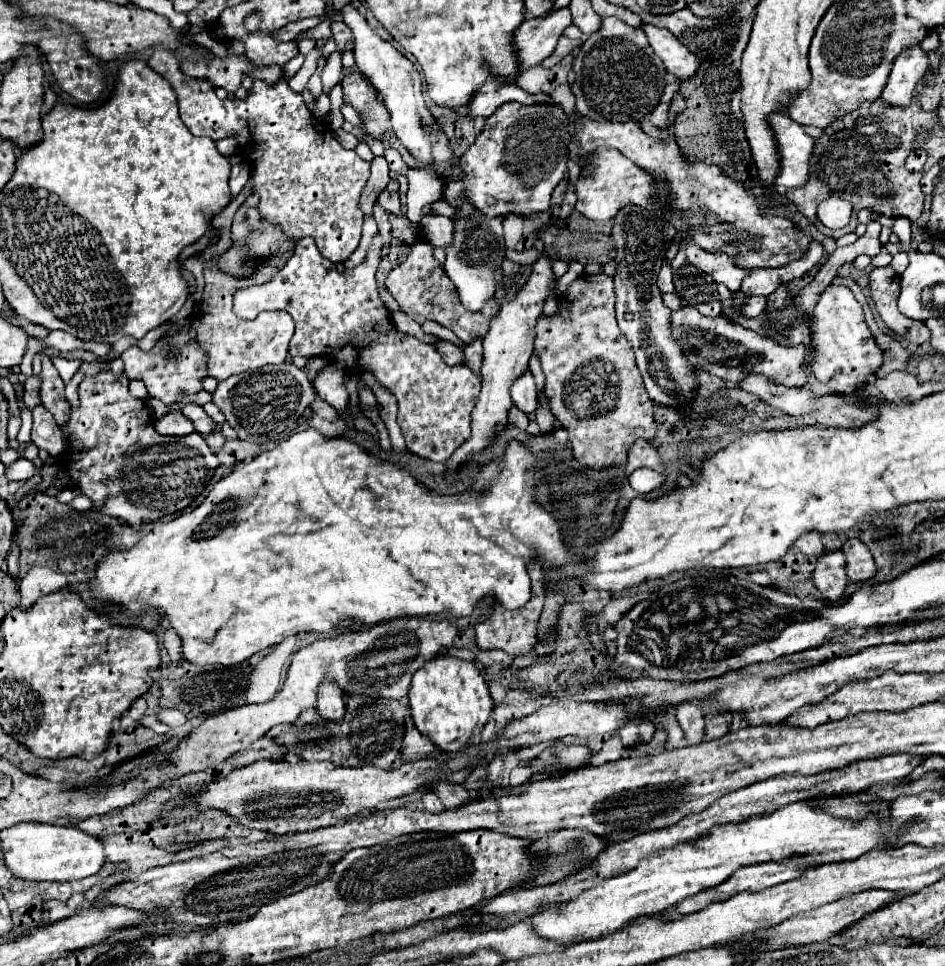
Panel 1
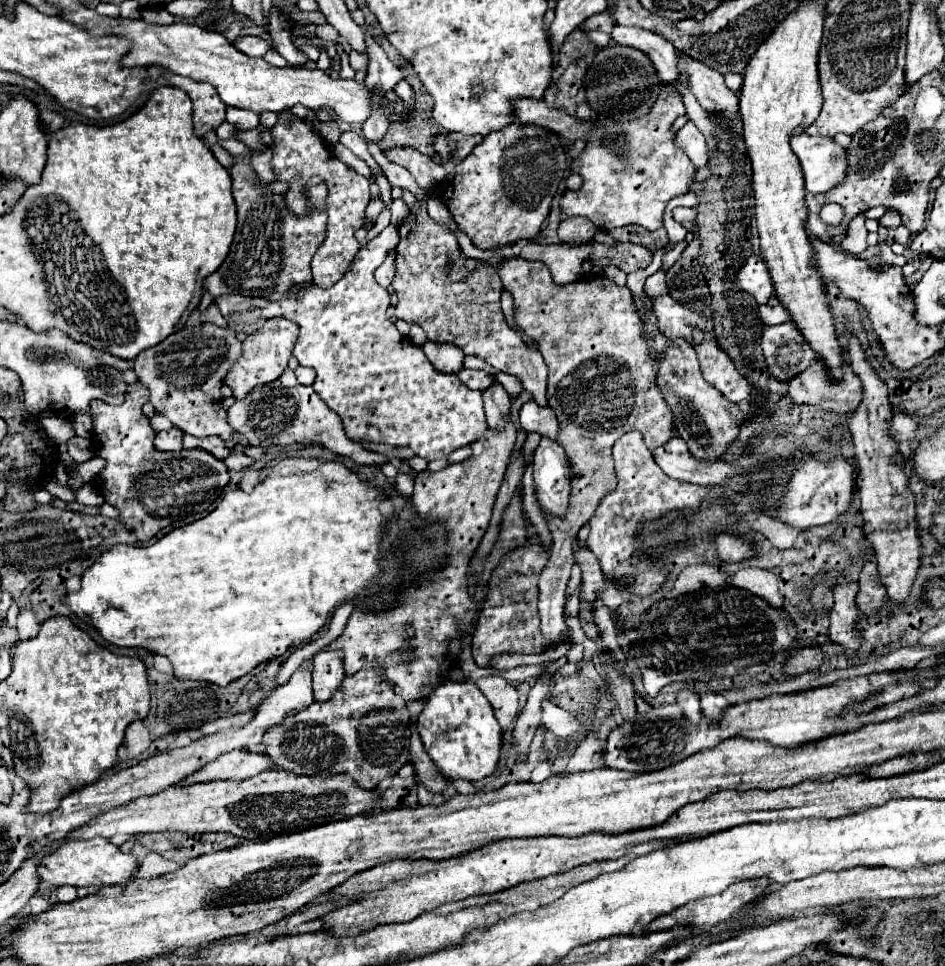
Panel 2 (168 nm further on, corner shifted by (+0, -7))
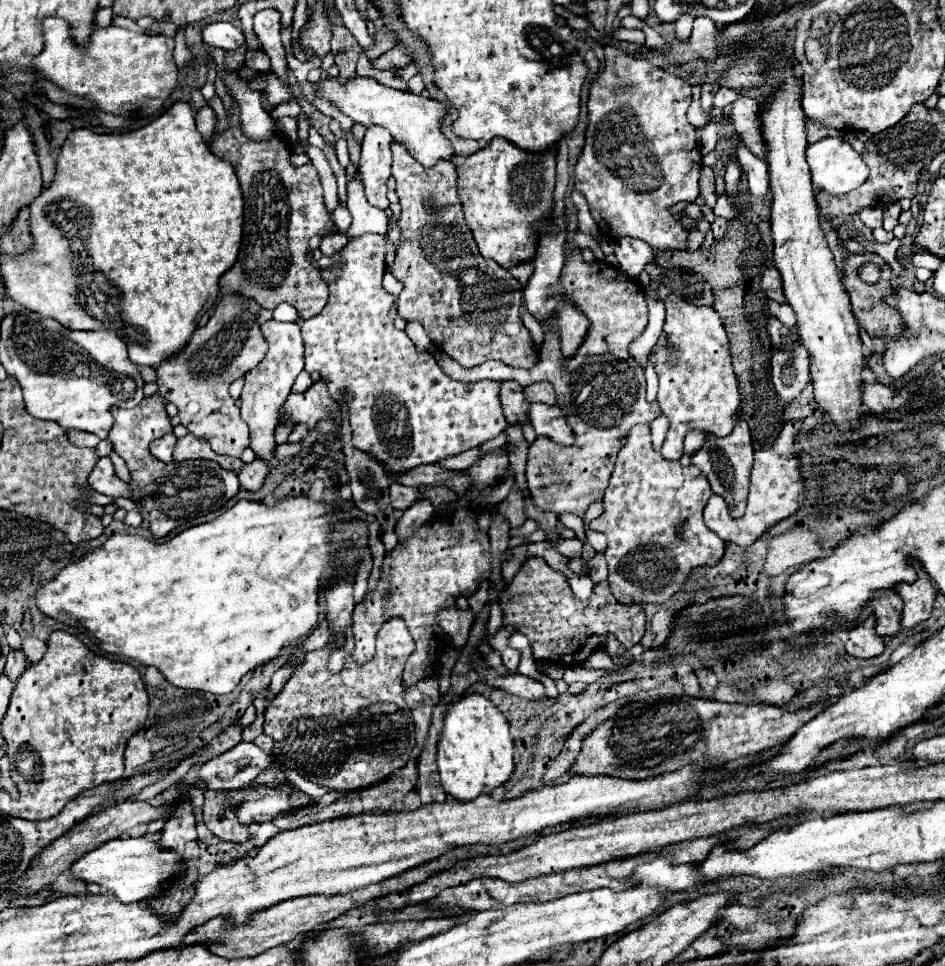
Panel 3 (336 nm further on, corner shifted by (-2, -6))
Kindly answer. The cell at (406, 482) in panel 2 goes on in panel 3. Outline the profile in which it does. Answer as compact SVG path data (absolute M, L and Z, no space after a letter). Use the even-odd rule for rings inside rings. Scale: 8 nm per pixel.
M416 500L410 508L404 510L402 518L398 520L396 528L398 528L398 538L404 540L410 534L414 534L434 512L434 506L430 500Z

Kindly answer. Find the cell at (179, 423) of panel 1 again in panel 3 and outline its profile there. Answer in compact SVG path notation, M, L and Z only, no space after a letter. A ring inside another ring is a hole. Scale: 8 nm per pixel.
M170 432L170 434L164 434L162 438L158 438L158 440L154 440L152 444L150 444L150 452L152 452L152 456L156 456L158 460L162 460L162 462L170 462L172 460L172 452L174 452L174 446L176 446L176 436Z

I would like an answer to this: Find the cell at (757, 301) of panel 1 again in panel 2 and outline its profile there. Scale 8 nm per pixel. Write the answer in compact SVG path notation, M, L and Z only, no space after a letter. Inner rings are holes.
M760 305L760 317L766 325L780 325L788 321L788 313L782 305Z

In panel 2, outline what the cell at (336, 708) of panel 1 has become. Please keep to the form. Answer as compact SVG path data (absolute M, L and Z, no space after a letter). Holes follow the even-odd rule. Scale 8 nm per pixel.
M322 651L312 659L312 683L314 683L314 699L324 703L330 695L340 687L346 677L342 665L342 653L338 651Z

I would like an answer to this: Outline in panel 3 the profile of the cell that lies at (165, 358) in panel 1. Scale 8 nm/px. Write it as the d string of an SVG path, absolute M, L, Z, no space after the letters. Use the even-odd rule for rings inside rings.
M224 292L222 304L210 316L208 324L196 328L186 346L174 356L160 362L156 370L156 384L164 402L178 406L180 422L198 438L212 444L212 450L226 456L240 458L248 446L248 426L240 418L240 408L228 394L228 386L250 372L262 358L266 340L262 338L256 316L248 316L236 302L236 292Z

